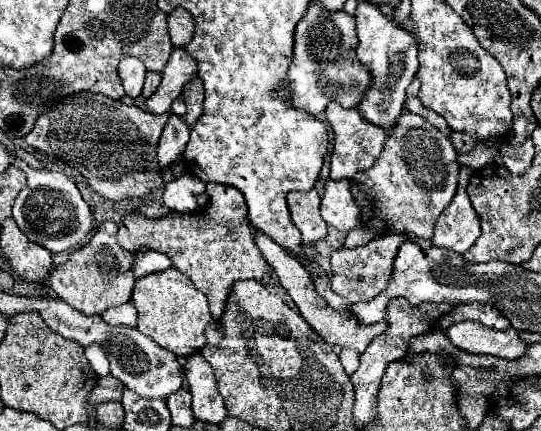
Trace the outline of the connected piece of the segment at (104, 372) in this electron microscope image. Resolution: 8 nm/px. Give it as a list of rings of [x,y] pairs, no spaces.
[[[88,346],[84,350],[85,357],[88,358],[92,370],[102,378],[102,376],[108,376],[110,370],[108,370],[108,360],[106,360],[106,354],[100,350],[100,346]]]

